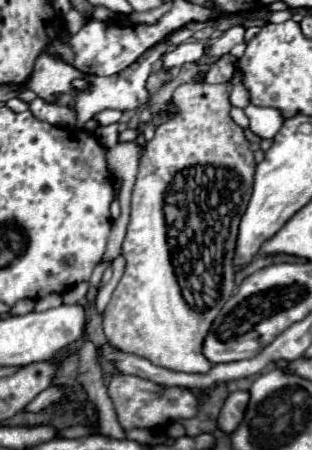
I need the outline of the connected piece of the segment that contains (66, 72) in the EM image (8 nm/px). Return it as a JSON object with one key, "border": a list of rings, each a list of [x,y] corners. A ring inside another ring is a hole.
{"border":[[[40,55],[34,65],[34,73],[26,81],[26,87],[32,89],[46,103],[58,103],[74,109],[72,93],[76,89],[72,81],[82,77],[84,73],[80,73],[76,67],[66,65],[50,55]],[[60,95],[66,95],[66,97],[60,97]]]}

